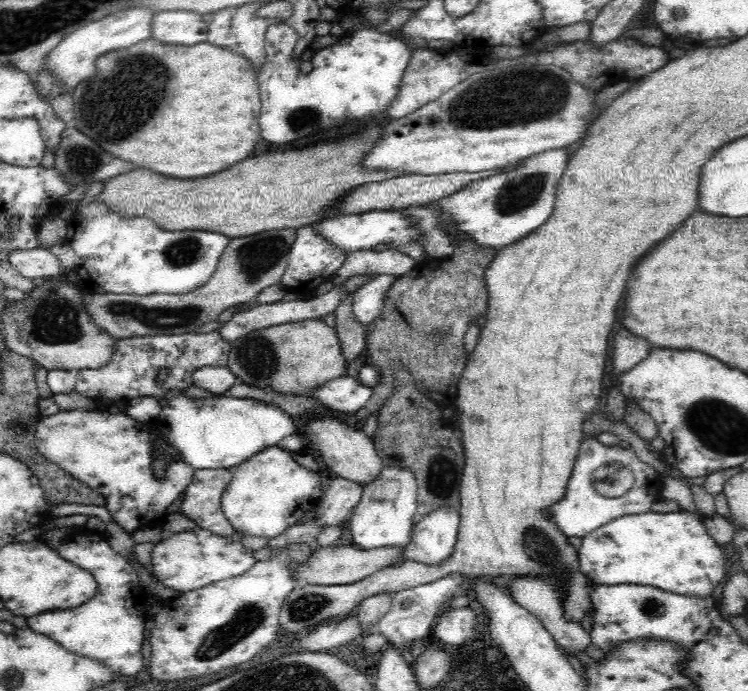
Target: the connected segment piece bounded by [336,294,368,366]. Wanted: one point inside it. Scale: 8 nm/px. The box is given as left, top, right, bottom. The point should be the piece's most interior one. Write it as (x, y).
(352, 334)

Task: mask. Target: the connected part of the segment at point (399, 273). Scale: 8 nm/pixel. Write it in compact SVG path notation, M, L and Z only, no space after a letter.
M356 250L346 254L346 262L344 266L336 272L334 286L342 286L348 278L352 276L396 276L402 278L404 274L412 272L416 268L416 260L412 260L410 256L398 252L398 250L382 250L382 252L374 252L374 250Z

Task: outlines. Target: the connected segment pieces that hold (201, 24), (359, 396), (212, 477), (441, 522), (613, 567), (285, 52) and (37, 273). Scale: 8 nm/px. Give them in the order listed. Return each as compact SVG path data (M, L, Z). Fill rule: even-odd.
M188 10L158 12L152 16L150 36L158 42L172 44L172 46L194 46L194 44L202 44L208 40L208 24L202 20L202 14L198 12L188 12Z
M344 376L338 380L330 380L328 384L312 390L308 400L318 402L326 408L332 408L338 414L344 412L344 414L352 416L368 404L372 394L374 394L374 388L360 384L360 380L356 380L352 376Z
M196 470L192 482L182 492L184 500L180 504L180 514L188 516L200 528L210 530L214 536L230 538L234 528L222 512L222 494L232 478L232 470Z
M442 506L432 510L422 522L414 524L412 542L406 546L404 558L422 562L426 566L442 564L452 556L460 530L458 508Z
M690 512L620 516L582 540L578 548L580 572L586 580L602 586L640 584L700 600L712 598L716 586L726 582L726 564L730 560L724 556L724 546L714 542L702 522L704 516Z
M278 22L268 26L266 30L266 66L258 74L260 84L260 134L270 144L288 144L298 142L302 138L314 136L316 132L324 132L330 128L342 128L346 120L370 120L378 116L386 116L388 108L394 104L396 94L400 90L400 80L404 76L404 70L410 62L412 50L392 36L386 36L370 26L356 28L348 34L338 36L338 44L318 50L312 56L314 70L310 74L300 72L300 58L292 58L294 48L298 44L298 32L288 26L286 22Z
M44 248L34 250L14 250L8 256L8 262L14 270L20 272L20 276L28 280L44 280L44 278L58 278L62 274L68 274L66 268L62 268L60 260Z

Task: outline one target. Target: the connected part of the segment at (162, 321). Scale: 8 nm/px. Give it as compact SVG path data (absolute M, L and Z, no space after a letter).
M280 228L268 230L244 238L236 238L224 250L216 272L212 278L188 292L188 294L152 294L152 296L132 296L132 294L96 294L82 292L84 310L90 320L108 332L116 340L132 340L142 336L166 336L166 334L190 334L194 328L218 320L218 316L230 306L240 306L256 300L264 288L282 282L282 276L290 262L292 246L298 238L298 230Z

